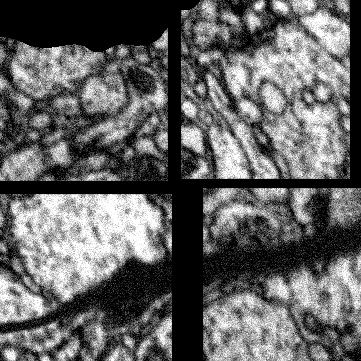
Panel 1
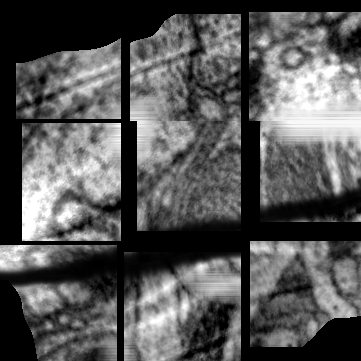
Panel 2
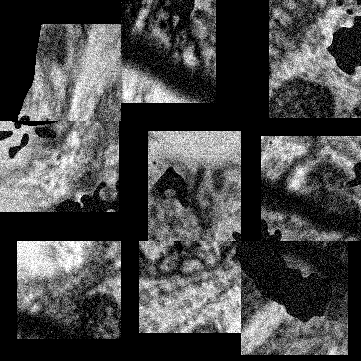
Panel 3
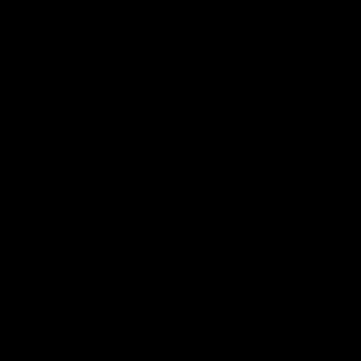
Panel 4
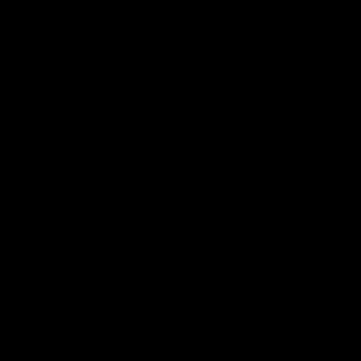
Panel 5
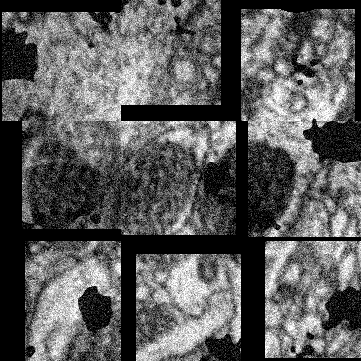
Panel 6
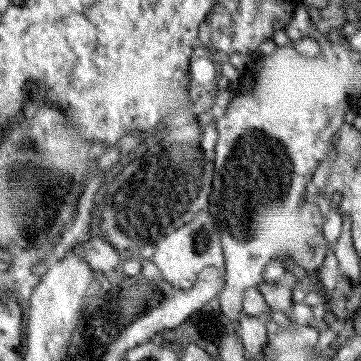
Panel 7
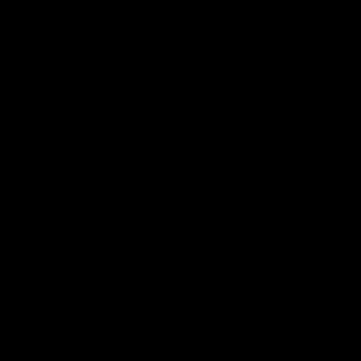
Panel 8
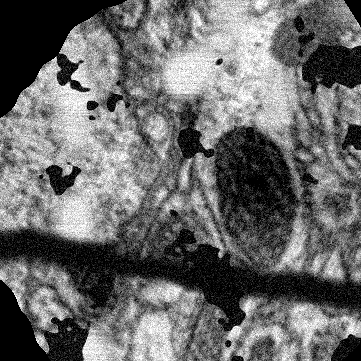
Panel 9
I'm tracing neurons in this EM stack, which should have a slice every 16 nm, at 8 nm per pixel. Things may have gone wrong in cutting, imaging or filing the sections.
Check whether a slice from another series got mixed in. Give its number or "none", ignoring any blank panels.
1

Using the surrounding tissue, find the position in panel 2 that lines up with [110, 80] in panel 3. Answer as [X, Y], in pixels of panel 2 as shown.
[181, 356]

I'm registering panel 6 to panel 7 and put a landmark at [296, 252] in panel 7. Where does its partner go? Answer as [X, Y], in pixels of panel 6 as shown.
[316, 251]

